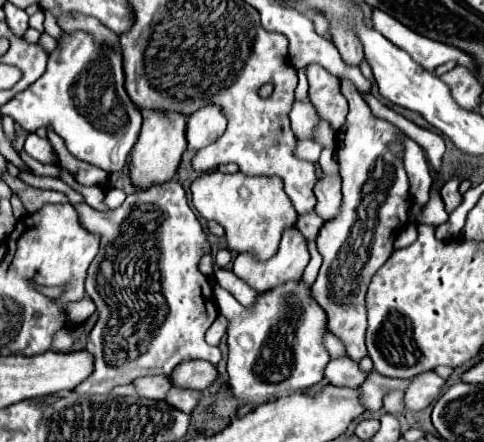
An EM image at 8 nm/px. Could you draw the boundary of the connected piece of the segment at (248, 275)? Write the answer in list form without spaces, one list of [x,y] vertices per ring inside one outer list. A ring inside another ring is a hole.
[[[290,227],[282,233],[280,247],[270,261],[258,261],[252,253],[240,253],[234,261],[234,273],[252,285],[258,293],[268,291],[288,279],[298,279],[310,261],[302,233]]]

